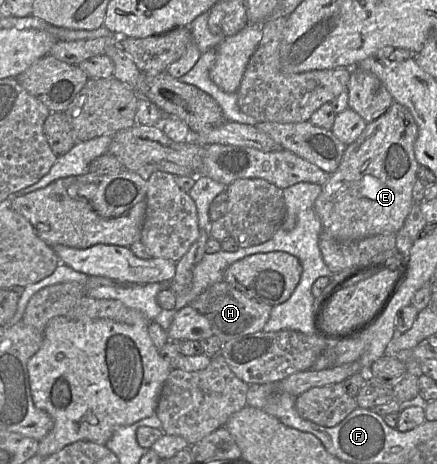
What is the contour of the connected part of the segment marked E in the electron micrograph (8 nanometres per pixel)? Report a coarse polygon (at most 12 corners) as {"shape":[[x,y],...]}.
{"shape":[[395,101],[347,145],[315,211],[340,242],[397,234],[418,126]]}

